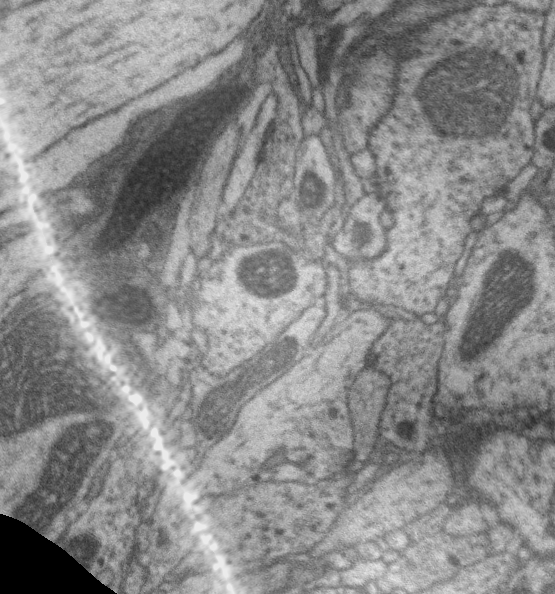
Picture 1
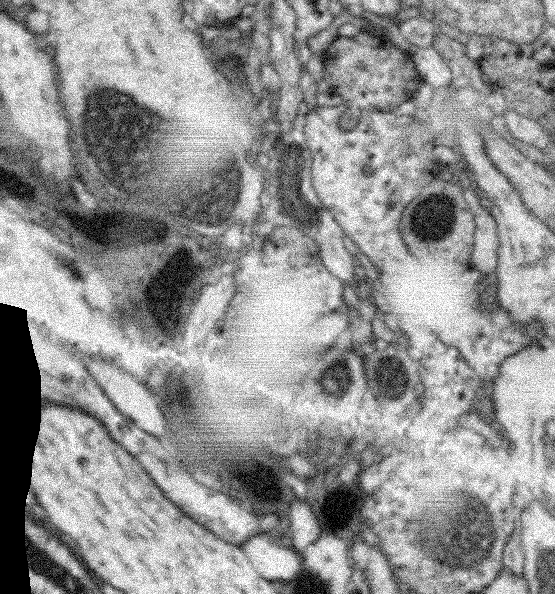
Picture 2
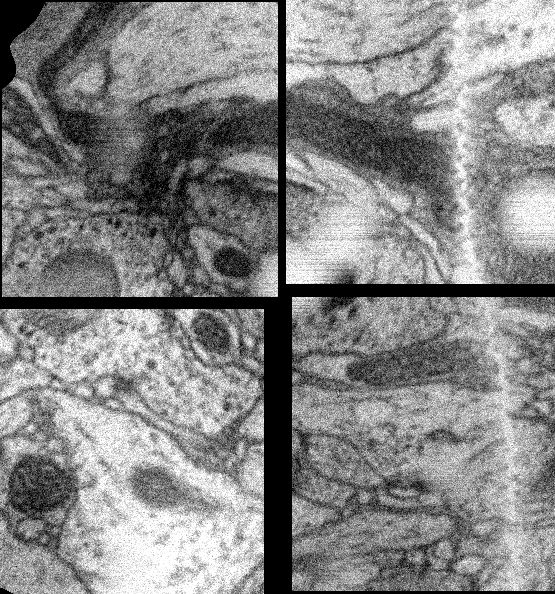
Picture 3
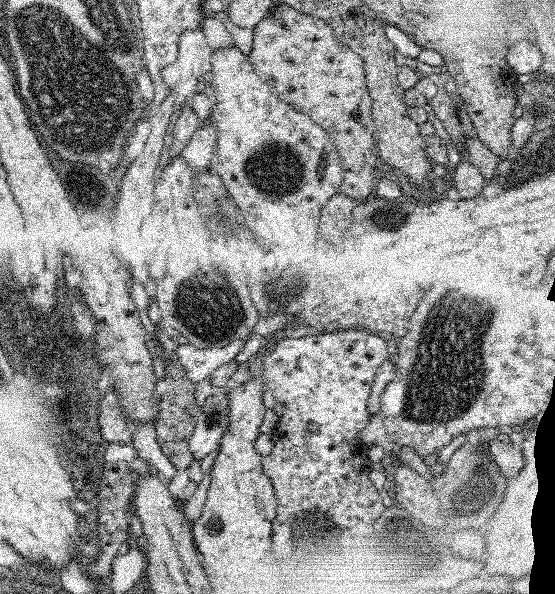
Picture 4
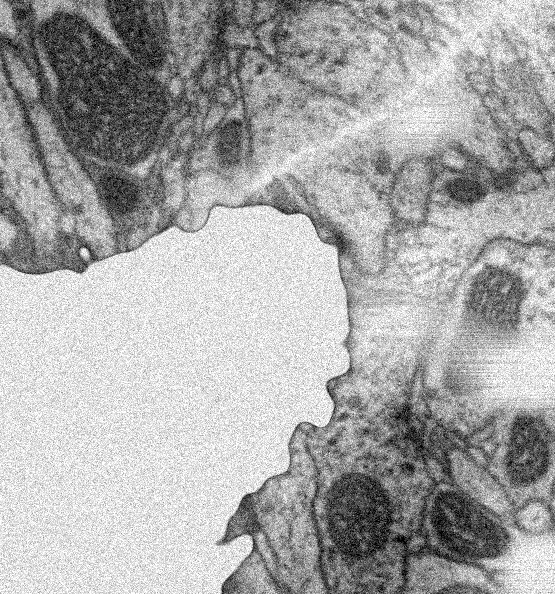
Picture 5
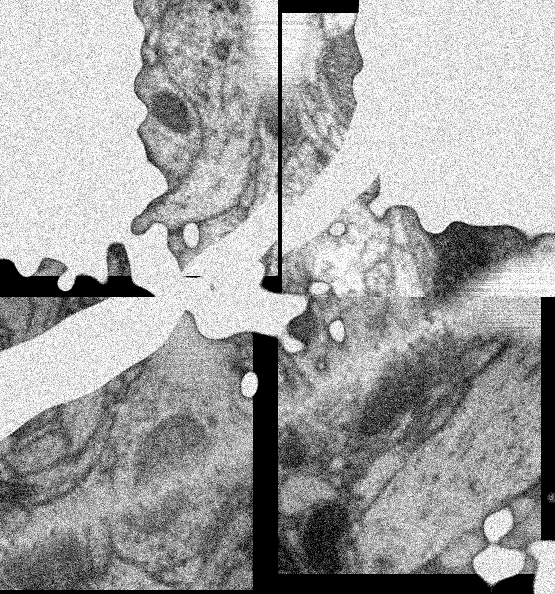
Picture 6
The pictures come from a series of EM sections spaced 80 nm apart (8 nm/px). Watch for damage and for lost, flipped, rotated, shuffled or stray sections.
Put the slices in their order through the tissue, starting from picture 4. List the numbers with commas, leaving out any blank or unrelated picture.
4, 5, 1, 3, 6, 2

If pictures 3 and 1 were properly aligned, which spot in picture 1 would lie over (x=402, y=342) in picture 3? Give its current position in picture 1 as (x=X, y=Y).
(x=250, y=351)

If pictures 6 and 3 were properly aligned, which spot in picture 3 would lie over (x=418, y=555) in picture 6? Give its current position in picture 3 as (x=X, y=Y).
(x=112, y=46)

